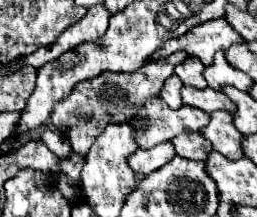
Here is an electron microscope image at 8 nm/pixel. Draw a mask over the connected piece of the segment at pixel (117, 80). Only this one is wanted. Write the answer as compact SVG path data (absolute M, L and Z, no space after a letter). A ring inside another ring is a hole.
M177 51L171 57L165 57L157 63L147 63L133 73L103 73L95 79L81 81L81 85L75 85L73 93L65 101L59 101L53 107L51 123L69 139L75 153L87 155L89 145L93 145L93 139L105 129L105 125L125 123L129 117L137 115L145 99L159 95L159 89L167 79L167 71L171 71L183 59L187 59L187 55Z

